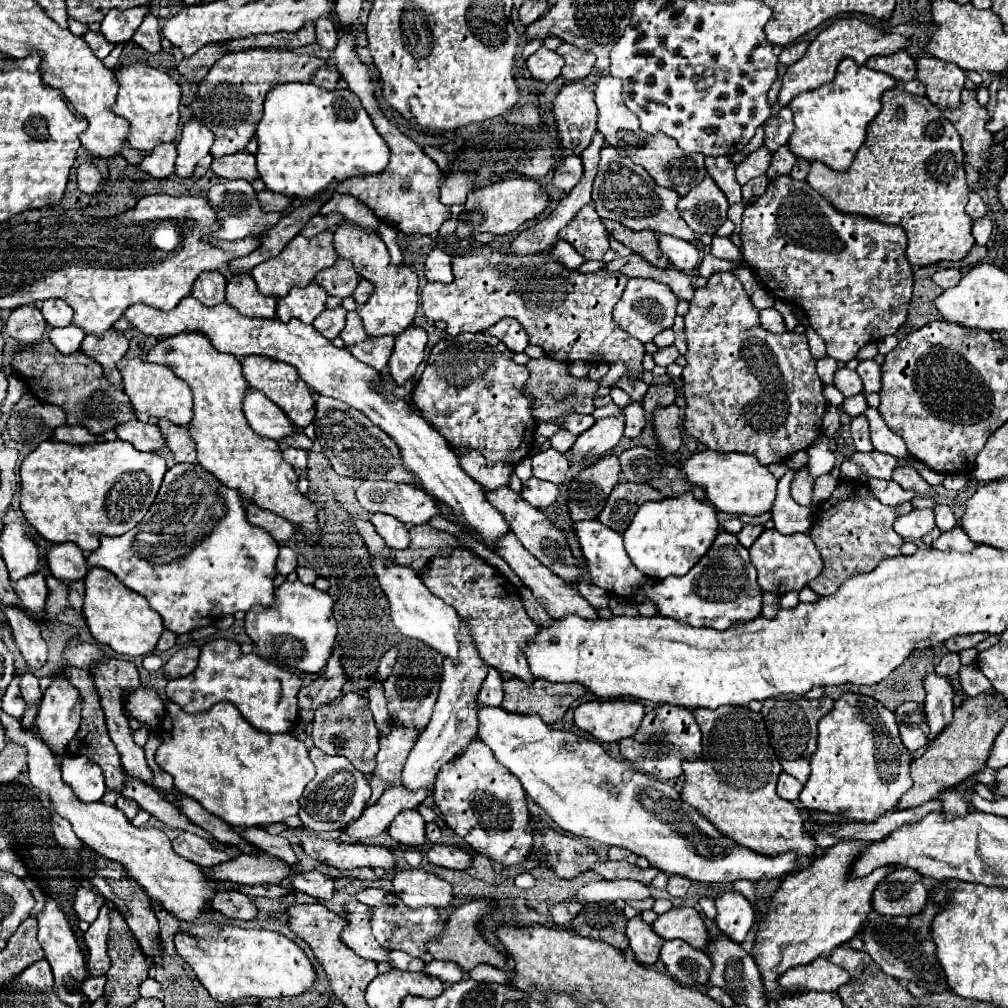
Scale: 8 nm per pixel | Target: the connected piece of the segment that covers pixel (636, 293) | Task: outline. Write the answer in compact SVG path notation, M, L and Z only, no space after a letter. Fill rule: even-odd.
M630 279L624 295L620 297L620 301L614 307L614 321L630 337L636 337L640 343L648 343L662 329L668 329L674 325L676 305L678 305L678 297L672 293L670 287L650 281L650 279Z

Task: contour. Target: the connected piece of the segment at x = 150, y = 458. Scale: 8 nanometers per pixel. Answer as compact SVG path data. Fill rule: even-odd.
M48 439L20 465L20 509L46 541L70 541L90 553L98 549L100 535L124 535L146 515L166 469L166 461L158 453L142 453L120 439L84 445Z

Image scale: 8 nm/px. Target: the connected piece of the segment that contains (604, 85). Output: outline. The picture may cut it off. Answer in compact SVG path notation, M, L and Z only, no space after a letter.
M602 75L596 83L594 95L596 95L596 105L598 105L598 129L606 137L608 145L612 145L622 157L630 157L636 165L642 165L658 185L672 189L678 195L686 195L694 185L698 185L708 175L704 167L704 155L684 153L672 137L664 133L650 135L640 129L638 119L630 113L630 109L622 101L620 79L612 75Z

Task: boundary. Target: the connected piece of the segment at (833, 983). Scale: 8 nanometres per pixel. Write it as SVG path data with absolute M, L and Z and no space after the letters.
M818 957L804 967L792 967L780 975L778 985L782 989L802 989L802 991L836 991L848 983L848 973L830 963L826 957Z

